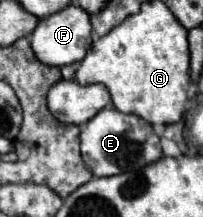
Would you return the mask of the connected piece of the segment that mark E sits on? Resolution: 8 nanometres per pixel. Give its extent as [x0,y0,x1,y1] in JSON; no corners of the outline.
[81,107,161,177]

